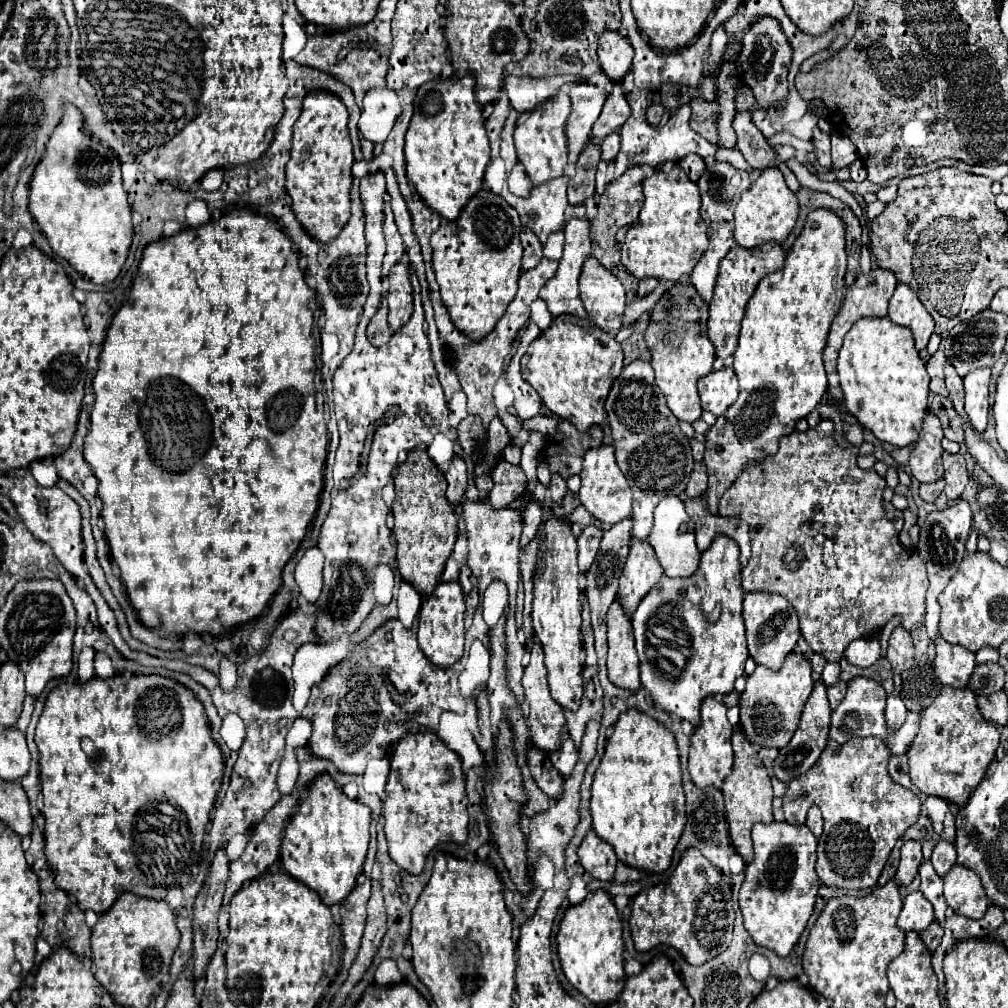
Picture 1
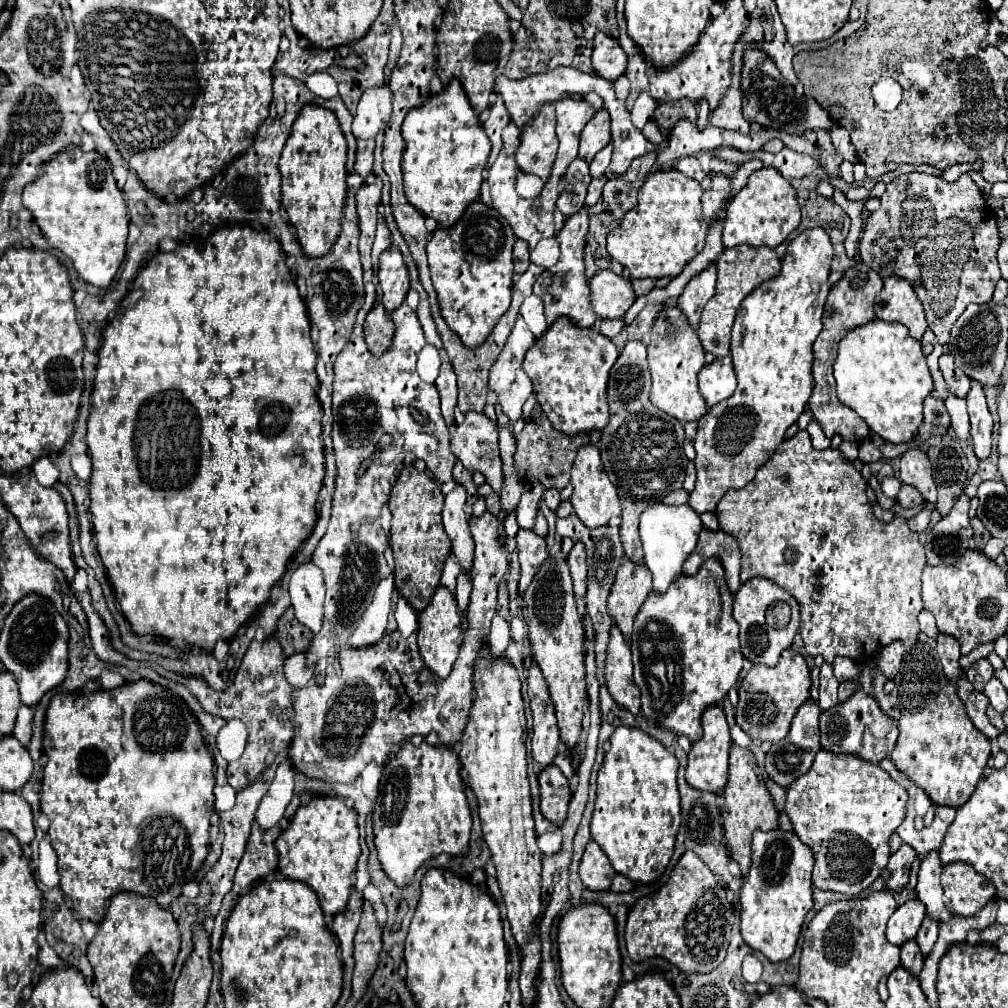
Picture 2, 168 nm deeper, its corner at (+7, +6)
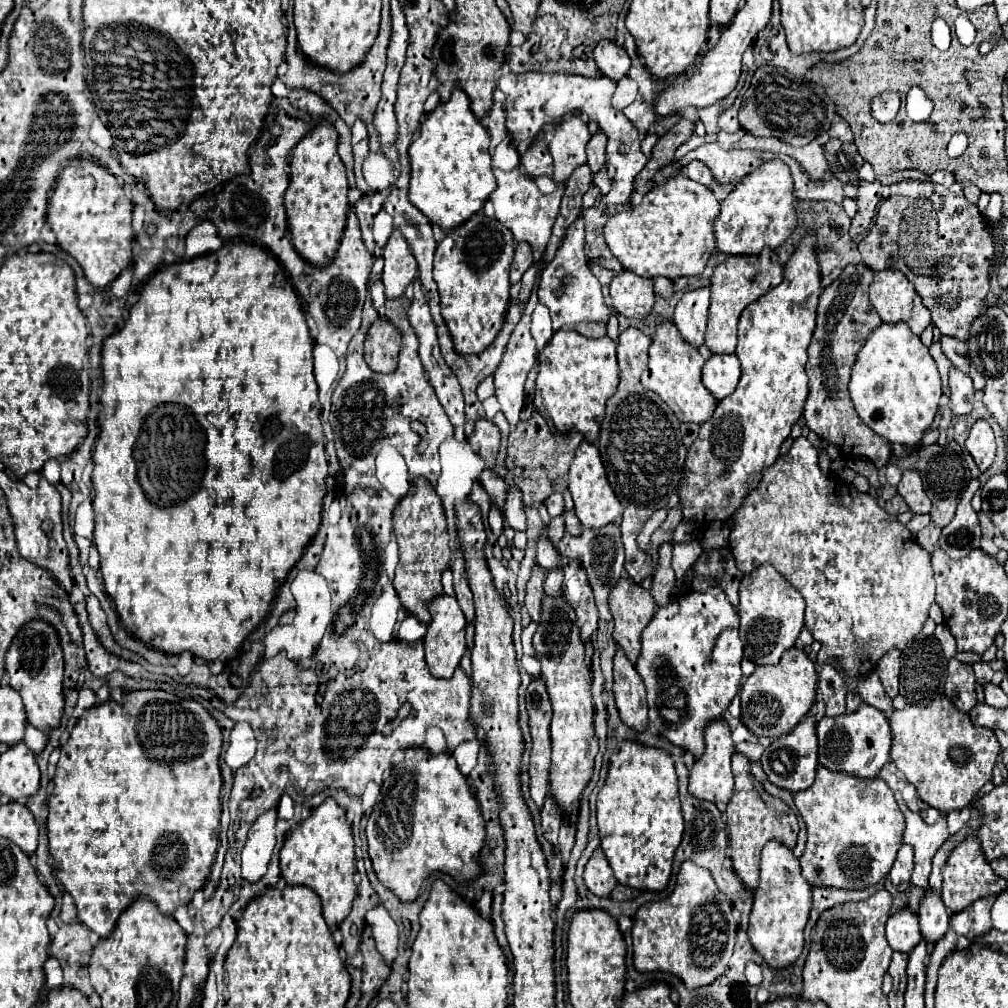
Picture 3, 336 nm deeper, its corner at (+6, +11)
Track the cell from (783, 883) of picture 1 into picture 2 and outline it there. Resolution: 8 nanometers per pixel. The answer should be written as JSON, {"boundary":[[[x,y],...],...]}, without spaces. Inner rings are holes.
{"boundary":[[[758,830],[752,840],[752,866],[742,886],[742,938],[752,948],[768,956],[770,962],[788,960],[794,954],[804,916],[812,908],[812,866],[814,858],[794,832]]]}

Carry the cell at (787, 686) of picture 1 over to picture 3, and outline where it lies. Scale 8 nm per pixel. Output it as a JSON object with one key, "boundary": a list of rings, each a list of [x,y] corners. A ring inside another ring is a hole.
{"boundary":[[[791,647],[777,665],[759,665],[741,687],[741,719],[753,735],[781,737],[803,719],[815,701],[817,673],[807,651]]]}

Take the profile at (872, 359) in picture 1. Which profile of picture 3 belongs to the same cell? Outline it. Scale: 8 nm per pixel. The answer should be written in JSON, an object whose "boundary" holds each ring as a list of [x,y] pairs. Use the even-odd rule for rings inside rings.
{"boundary":[[[881,323],[863,343],[851,367],[851,401],[865,425],[891,443],[917,445],[933,423],[941,397],[941,379],[929,349],[905,323]]]}

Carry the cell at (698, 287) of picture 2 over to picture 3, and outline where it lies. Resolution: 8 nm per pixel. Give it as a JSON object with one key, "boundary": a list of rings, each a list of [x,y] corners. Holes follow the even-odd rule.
{"boundary":[[[697,287],[697,289],[685,291],[679,303],[675,305],[673,321],[681,331],[681,335],[695,347],[703,345],[707,309],[709,309],[709,287]]]}

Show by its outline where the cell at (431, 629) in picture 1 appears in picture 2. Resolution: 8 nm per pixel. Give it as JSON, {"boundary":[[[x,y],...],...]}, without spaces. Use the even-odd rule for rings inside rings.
{"boundary":[[[444,586],[436,588],[428,608],[424,612],[420,612],[418,624],[420,624],[420,628],[418,628],[418,646],[420,646],[422,660],[426,662],[426,666],[434,674],[438,674],[440,678],[446,678],[452,672],[452,666],[454,666],[456,656],[458,656],[460,636],[462,636],[462,620],[460,620],[460,612],[456,608],[454,596]]]}

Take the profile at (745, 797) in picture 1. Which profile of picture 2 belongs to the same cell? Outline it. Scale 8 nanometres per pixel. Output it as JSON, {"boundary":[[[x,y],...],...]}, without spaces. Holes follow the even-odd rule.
{"boundary":[[[736,744],[730,750],[730,780],[722,792],[722,798],[724,798],[724,808],[722,808],[724,836],[730,848],[730,858],[740,866],[742,876],[746,876],[750,870],[750,858],[752,858],[752,834],[756,830],[778,830],[780,812],[776,810],[770,798],[766,780],[758,772],[756,758],[752,756],[752,752]]]}

